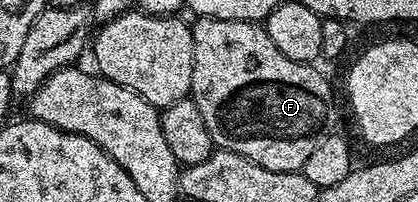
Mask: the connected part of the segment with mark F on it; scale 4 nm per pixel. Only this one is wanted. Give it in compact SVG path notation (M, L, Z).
M197 17L192 22L191 28L193 30L193 50L195 51L193 70L191 71L191 100L195 103L195 107L199 107L199 111L203 115L203 123L207 123L207 131L211 131L214 146L217 149L235 151L239 155L251 159L251 163L259 163L259 167L267 167L267 171L296 173L304 170L307 159L311 159L311 151L315 151L315 147L319 147L323 138L330 136L336 130L333 128L337 125L337 105L333 102L333 89L329 86L328 79L319 70L313 69L317 67L312 64L304 65L295 59L287 59L287 55L283 55L283 51L279 51L279 47L275 47L275 43L271 43L271 35L267 35L264 24L255 21Z

